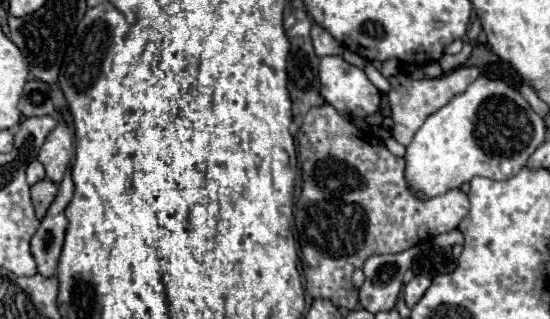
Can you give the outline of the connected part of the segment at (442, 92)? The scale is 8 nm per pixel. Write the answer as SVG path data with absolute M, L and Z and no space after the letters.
M462 66L462 68L456 68L454 72L450 74L444 74L440 78L422 78L422 80L410 80L408 76L404 74L396 74L396 76L390 76L390 84L392 84L392 90L388 94L390 98L390 106L392 106L392 120L394 120L394 126L392 126L392 134L396 138L396 142L408 146L414 132L424 124L424 120L434 114L438 108L446 106L454 96L458 96L458 92L464 92L476 78L480 76L480 70L474 68L474 66Z

